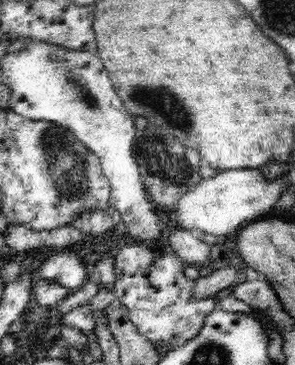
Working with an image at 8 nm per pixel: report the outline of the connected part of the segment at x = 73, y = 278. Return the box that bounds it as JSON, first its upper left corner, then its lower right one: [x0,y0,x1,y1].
[35,251,87,291]

